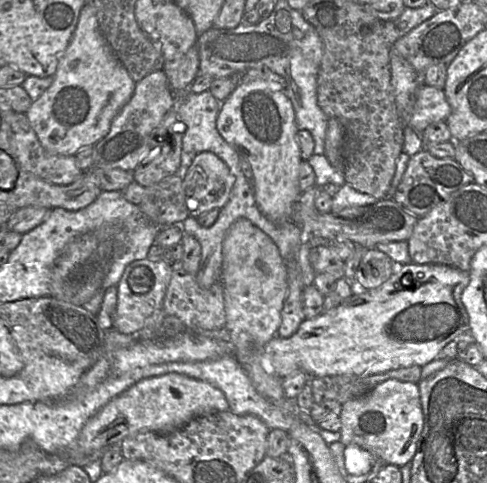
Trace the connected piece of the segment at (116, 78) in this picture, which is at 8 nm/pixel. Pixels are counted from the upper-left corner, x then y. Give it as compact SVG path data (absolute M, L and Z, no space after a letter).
M85 3L69 44L60 57L52 84L37 100L32 101L25 114L46 151L55 155L74 156L82 148L94 146L108 134L112 120L130 101L135 85L136 82L103 36L96 9Z

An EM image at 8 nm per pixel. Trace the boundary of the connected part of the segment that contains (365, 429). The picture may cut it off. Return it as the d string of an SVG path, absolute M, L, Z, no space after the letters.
M388 379L365 395L344 402L339 418L340 441L345 447L359 448L354 456L364 455L361 451L366 451L386 464L402 467L415 455L424 424L418 385Z

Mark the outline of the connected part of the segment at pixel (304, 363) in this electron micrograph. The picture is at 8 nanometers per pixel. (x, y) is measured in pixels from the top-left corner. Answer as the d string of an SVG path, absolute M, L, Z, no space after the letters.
M399 263L393 264L393 274L391 277L377 288L367 290L360 295L352 295L350 298L345 299L338 307L328 310L319 314L312 319L305 319L299 326L298 330L289 338L281 338L275 336L259 351L262 354L261 364L265 371L269 374L274 374L283 379L293 372L303 371L310 379L315 377L336 376L336 375L356 375L366 376L378 373L384 373L392 369L401 367L410 367L413 365L424 366L435 359L439 352L446 344L454 340L464 331L470 328L469 316L465 306L461 301L463 290L469 284L470 275L469 271L462 271L442 264L406 264Z

